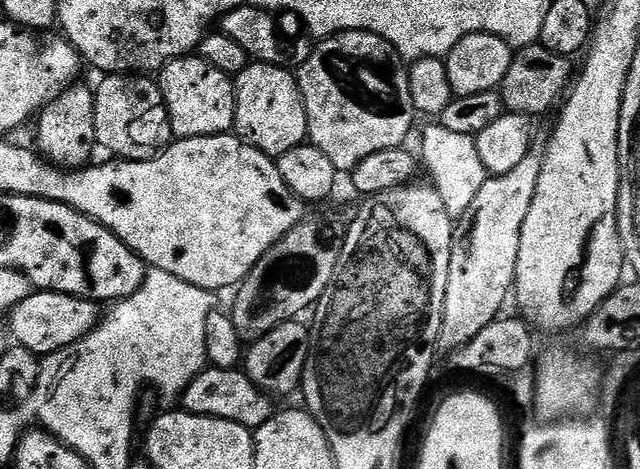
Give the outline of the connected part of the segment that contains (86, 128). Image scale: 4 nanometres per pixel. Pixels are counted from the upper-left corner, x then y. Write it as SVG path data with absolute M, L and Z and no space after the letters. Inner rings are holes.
M75 84L59 98L53 100L38 117L38 153L52 165L64 169L82 169L90 163L93 148L96 149L95 93L91 88Z

